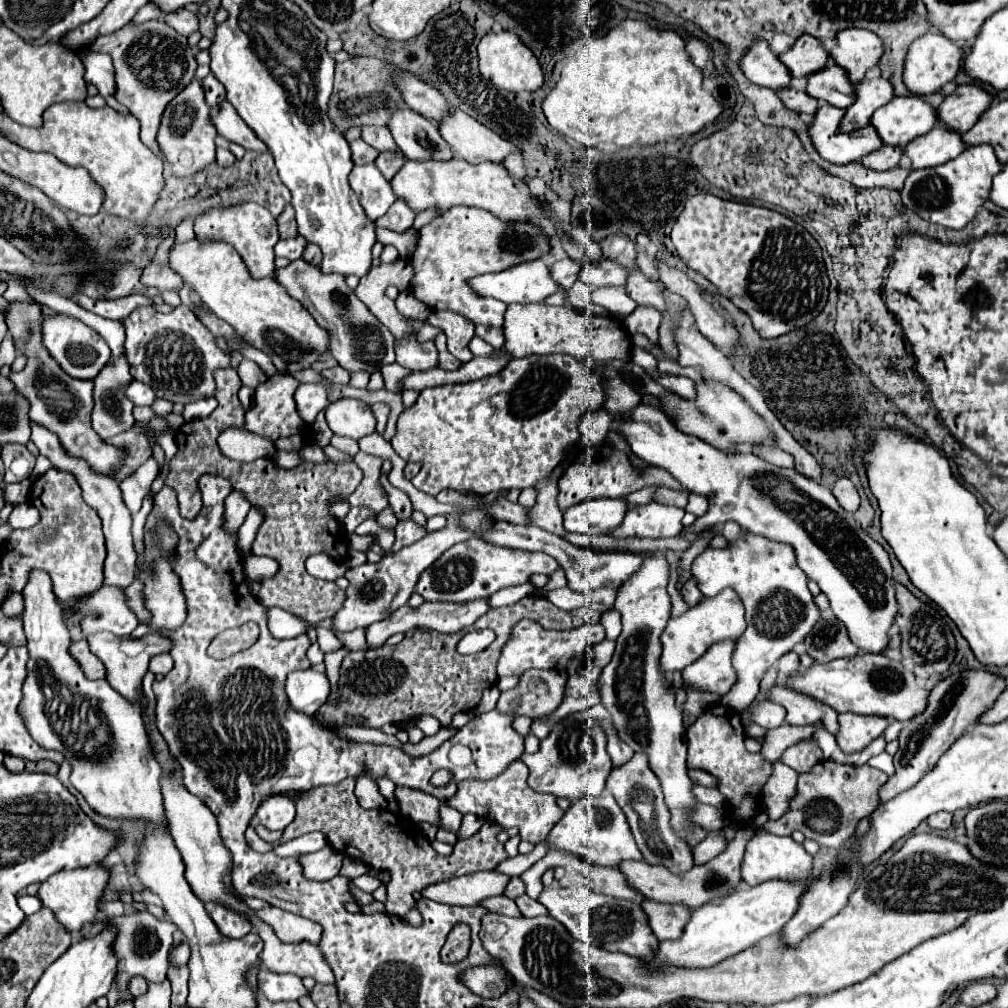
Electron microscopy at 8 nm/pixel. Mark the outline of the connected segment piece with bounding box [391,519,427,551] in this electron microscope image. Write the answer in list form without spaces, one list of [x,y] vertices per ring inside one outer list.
[[[401,519],[401,521],[397,523],[397,527],[395,527],[397,539],[395,539],[395,545],[393,545],[391,551],[399,551],[401,547],[419,541],[425,533],[427,533],[427,531],[425,531],[421,525],[417,525],[413,519]]]

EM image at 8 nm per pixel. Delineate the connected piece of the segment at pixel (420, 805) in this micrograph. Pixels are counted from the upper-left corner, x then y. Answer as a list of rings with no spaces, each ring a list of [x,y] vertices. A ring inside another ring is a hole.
[[[397,787],[397,799],[401,801],[403,815],[409,815],[413,821],[425,821],[435,825],[437,829],[441,829],[441,821],[439,821],[439,807],[441,801],[437,797],[431,797],[423,791],[415,791],[415,789],[403,789]]]

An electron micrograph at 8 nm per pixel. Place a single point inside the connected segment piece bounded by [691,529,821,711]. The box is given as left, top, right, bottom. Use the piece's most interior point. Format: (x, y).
(779, 610)

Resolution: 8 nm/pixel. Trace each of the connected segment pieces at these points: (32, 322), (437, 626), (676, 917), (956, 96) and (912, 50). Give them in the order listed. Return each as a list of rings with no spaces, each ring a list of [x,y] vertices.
[[[13,301],[3,311],[3,319],[9,327],[9,333],[13,335],[17,351],[27,357],[25,369],[21,373],[13,373],[9,377],[15,383],[15,387],[19,389],[19,393],[29,401],[29,419],[31,421],[53,431],[59,437],[59,441],[69,457],[79,457],[79,459],[87,461],[95,473],[113,477],[117,473],[117,469],[125,463],[127,449],[105,443],[91,427],[91,411],[93,411],[93,385],[91,383],[93,381],[83,381],[83,379],[75,379],[75,377],[67,375],[59,367],[59,363],[49,355],[49,351],[43,345],[43,333],[41,333],[43,311],[41,309],[43,309],[43,305],[37,301],[33,301],[33,303]]]
[[[481,597],[481,599],[475,599],[475,601],[467,601],[467,603],[443,603],[443,601],[425,601],[423,605],[419,607],[409,607],[409,605],[403,605],[403,609],[397,609],[391,617],[387,617],[387,621],[377,621],[375,625],[371,625],[367,631],[365,631],[365,639],[371,647],[381,647],[391,635],[399,633],[399,631],[407,631],[407,629],[417,629],[417,627],[423,627],[423,629],[433,629],[433,631],[439,631],[439,633],[455,633],[459,629],[465,629],[465,627],[471,627],[481,615],[485,615],[489,611],[489,599],[487,597]]]
[[[643,899],[641,907],[647,913],[649,925],[659,941],[679,937],[679,933],[683,933],[683,925],[689,921],[691,915],[687,905],[661,903],[653,899]]]
[[[957,85],[957,89],[937,109],[939,119],[953,131],[965,133],[991,107],[993,95],[979,85]]]
[[[937,31],[925,33],[923,37],[915,39],[909,47],[909,53],[905,57],[903,81],[917,95],[937,93],[945,83],[955,79],[955,75],[961,69],[961,61],[963,61],[963,49],[955,41],[951,41],[949,37],[945,37],[943,33],[937,33]]]

